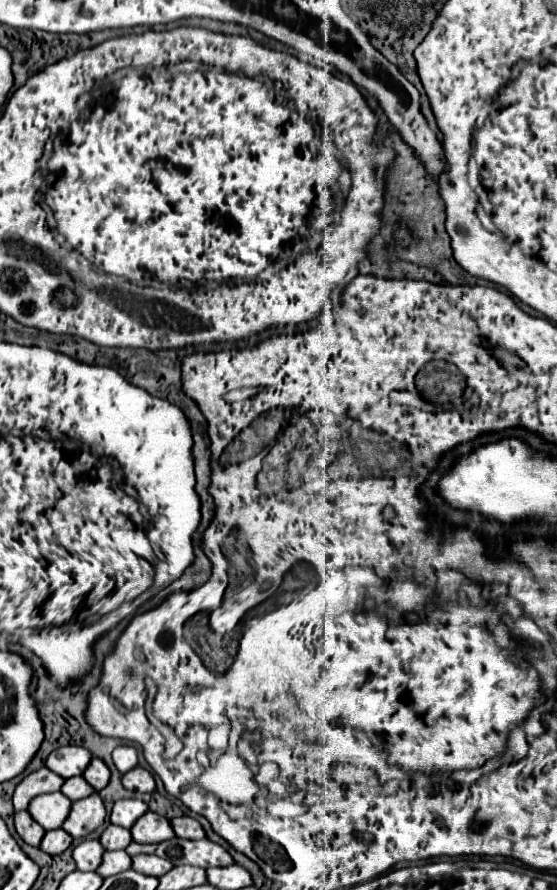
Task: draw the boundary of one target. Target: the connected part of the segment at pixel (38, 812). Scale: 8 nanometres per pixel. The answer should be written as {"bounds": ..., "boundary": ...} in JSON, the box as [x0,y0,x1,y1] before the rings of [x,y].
{"bounds":[28,792,72,830],"boundary":[[[52,792],[52,794],[36,796],[30,802],[28,812],[40,826],[44,826],[46,830],[54,830],[60,828],[68,818],[70,806],[72,806],[70,798],[66,798],[62,792]]]}

